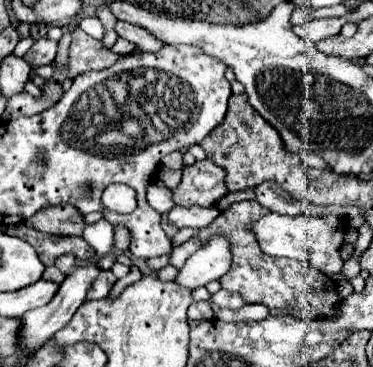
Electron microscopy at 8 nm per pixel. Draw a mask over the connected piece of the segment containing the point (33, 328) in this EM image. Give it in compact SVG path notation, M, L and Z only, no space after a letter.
M90 261L90 263L82 265L82 267L72 269L72 271L66 275L66 279L62 281L60 291L56 293L56 297L54 297L48 305L44 305L44 307L40 307L40 309L26 311L24 317L22 317L22 331L20 331L20 343L22 343L22 347L38 349L38 347L44 345L56 331L60 331L60 329L72 319L72 315L76 313L76 309L86 301L86 293L88 293L88 289L92 287L92 283L94 283L94 279L98 277L98 273L100 273L100 267L98 267L96 261Z

